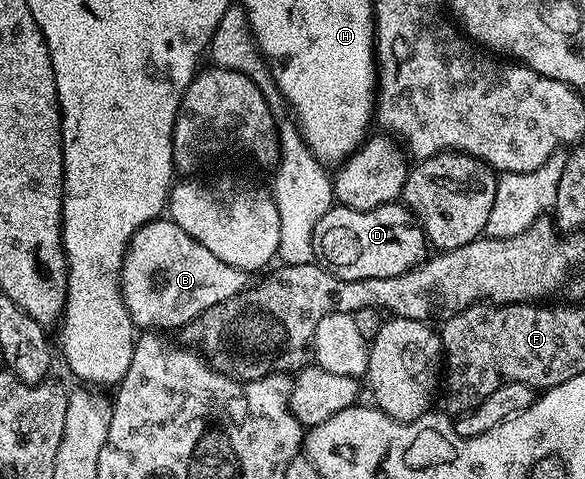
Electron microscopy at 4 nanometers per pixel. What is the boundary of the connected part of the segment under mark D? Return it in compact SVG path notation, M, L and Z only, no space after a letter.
M401 201L379 205L370 211L335 205L325 214L323 221L315 225L315 243L319 248L320 262L341 279L395 277L399 273L407 273L413 267L418 267L427 258L425 231L414 219L413 212Z

